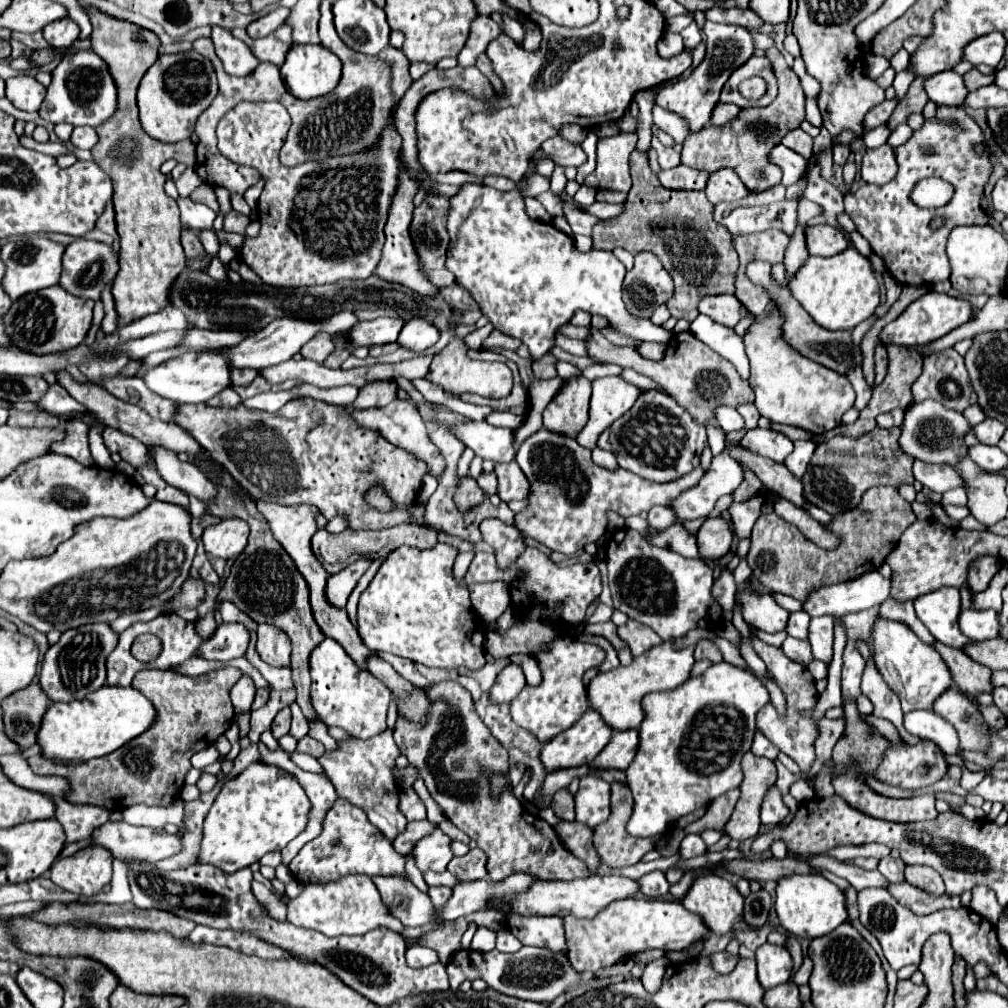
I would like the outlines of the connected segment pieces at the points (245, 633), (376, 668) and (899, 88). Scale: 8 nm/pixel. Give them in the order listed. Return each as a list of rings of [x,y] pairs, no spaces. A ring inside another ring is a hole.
[[[224,623],[216,629],[210,641],[202,645],[198,651],[204,659],[218,659],[228,661],[234,657],[246,655],[246,649],[250,645],[250,631],[242,623]]]
[[[378,655],[368,657],[368,671],[376,675],[390,691],[398,697],[398,713],[412,719],[412,721],[424,721],[428,713],[428,701],[424,697],[422,689],[416,689],[410,681],[400,677],[390,663],[380,659]]]
[[[908,67],[906,71],[900,71],[898,75],[896,75],[896,79],[894,79],[892,85],[894,85],[895,89],[895,97],[898,98],[899,101],[904,97],[904,93],[906,93],[906,89],[908,89],[908,85],[912,83],[912,79],[914,79],[916,75],[914,75],[914,71]]]

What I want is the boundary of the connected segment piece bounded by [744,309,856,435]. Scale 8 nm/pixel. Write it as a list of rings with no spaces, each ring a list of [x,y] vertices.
[[[768,309],[766,315],[744,335],[750,359],[750,387],[756,393],[756,409],[774,423],[800,427],[820,435],[840,425],[840,417],[854,405],[854,389],[846,375],[826,369],[788,349],[788,343],[780,337],[780,319],[782,315],[776,313],[776,309]]]

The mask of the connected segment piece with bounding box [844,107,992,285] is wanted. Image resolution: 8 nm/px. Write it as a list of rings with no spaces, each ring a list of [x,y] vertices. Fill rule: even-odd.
[[[940,107],[936,115],[940,119],[938,123],[926,121],[922,129],[914,131],[908,143],[894,149],[900,169],[888,185],[862,185],[858,191],[844,197],[846,213],[856,223],[858,233],[868,239],[872,251],[902,285],[930,285],[948,279],[950,265],[946,257],[946,241],[950,229],[958,225],[986,225],[988,221],[988,215],[980,207],[980,195],[992,165],[988,153],[976,155],[972,151],[972,143],[984,143],[984,135],[962,107]],[[928,177],[952,183],[954,195],[944,207],[922,209],[912,201],[910,195],[916,183]],[[936,215],[946,217],[946,225],[938,231],[930,231],[928,223]]]

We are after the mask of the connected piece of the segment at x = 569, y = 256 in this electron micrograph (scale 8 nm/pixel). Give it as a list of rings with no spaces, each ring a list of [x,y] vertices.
[[[464,183],[458,193],[450,197],[446,229],[450,235],[446,265],[456,275],[456,283],[472,293],[474,301],[480,305],[482,315],[486,315],[498,331],[520,339],[530,349],[534,359],[540,359],[554,347],[558,329],[570,325],[570,319],[576,311],[602,315],[612,323],[616,331],[640,341],[668,343],[672,337],[664,327],[654,325],[650,319],[632,317],[628,313],[622,301],[622,281],[626,269],[612,251],[578,251],[574,247],[574,241],[568,235],[560,233],[552,223],[532,219],[526,213],[524,195],[520,193],[520,189],[496,191],[486,185]]]

